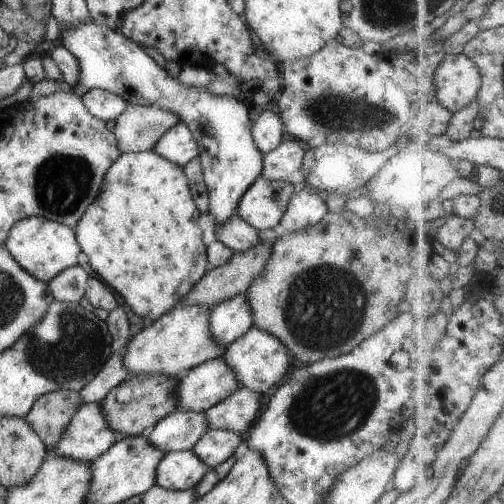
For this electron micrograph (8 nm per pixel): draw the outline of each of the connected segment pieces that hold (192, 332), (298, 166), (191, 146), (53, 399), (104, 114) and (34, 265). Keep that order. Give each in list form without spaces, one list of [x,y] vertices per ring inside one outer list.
[[[179,304],[171,311],[166,312],[155,320],[150,327],[144,327],[128,342],[127,348],[122,353],[124,358],[124,368],[128,370],[130,376],[140,374],[164,374],[165,376],[183,376],[187,371],[207,360],[222,357],[227,346],[218,346],[212,340],[210,334],[210,313],[211,309],[200,304]]]
[[[284,140],[272,152],[263,155],[262,176],[304,186],[307,182],[302,162],[305,151],[294,140]]]
[[[182,121],[171,126],[154,145],[153,151],[178,166],[186,166],[199,156],[198,143]]]
[[[52,391],[36,398],[25,419],[49,449],[60,442],[72,416],[83,404],[76,391]]]
[[[92,89],[80,95],[88,112],[103,121],[120,116],[129,105],[121,96],[102,89]]]
[[[35,216],[15,222],[3,245],[26,272],[45,283],[64,269],[78,265],[78,256],[82,252],[75,229]]]

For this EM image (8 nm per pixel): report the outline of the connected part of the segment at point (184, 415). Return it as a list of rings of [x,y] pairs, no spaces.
[[[180,408],[165,416],[145,434],[154,448],[169,453],[191,450],[208,429],[206,412]]]

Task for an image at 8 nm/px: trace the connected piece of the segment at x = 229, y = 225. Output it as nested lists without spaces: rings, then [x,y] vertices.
[[[238,214],[228,218],[228,222],[224,222],[222,226],[216,225],[214,232],[217,240],[234,252],[250,250],[261,242],[258,231],[248,222],[242,220]]]

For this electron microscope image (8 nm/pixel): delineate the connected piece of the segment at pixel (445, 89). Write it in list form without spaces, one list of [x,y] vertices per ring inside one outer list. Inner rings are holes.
[[[466,54],[447,55],[437,73],[438,101],[442,106],[459,113],[477,104],[483,88],[483,72]]]

